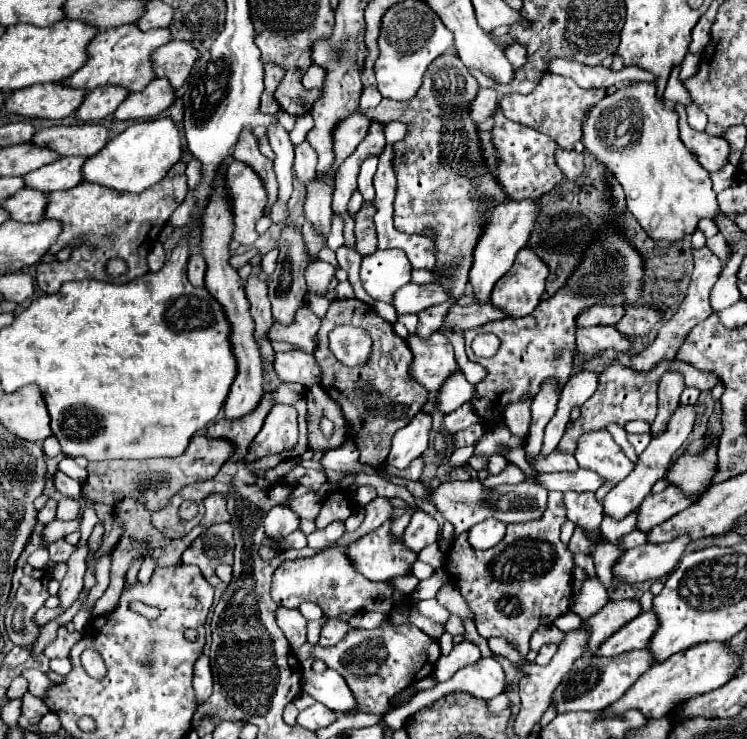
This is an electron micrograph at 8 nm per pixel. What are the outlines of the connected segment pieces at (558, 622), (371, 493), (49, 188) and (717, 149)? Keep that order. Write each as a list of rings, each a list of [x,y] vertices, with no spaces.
[[[569,610],[564,615],[556,618],[553,624],[557,626],[559,630],[563,632],[568,632],[569,630],[578,628],[580,626],[581,621],[582,620],[577,614]]]
[[[361,486],[361,488],[357,488],[355,490],[355,502],[359,504],[359,506],[367,506],[371,500],[375,500],[377,498],[377,492],[375,492],[375,488],[373,486]]]
[[[59,158],[51,164],[45,164],[31,174],[23,176],[25,188],[33,188],[39,192],[55,192],[55,190],[69,190],[81,182],[81,166],[87,158]]]
[[[675,104],[673,110],[679,114],[681,142],[695,154],[697,162],[707,170],[715,172],[727,164],[729,144],[719,136],[709,136],[707,132],[697,132],[687,124],[687,112],[683,104]]]

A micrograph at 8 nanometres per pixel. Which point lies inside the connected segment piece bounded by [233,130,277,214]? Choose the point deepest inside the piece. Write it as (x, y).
(246, 150)

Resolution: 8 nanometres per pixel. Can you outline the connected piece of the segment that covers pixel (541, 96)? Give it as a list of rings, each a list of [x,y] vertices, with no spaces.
[[[545,72],[543,78],[539,80],[539,84],[535,86],[535,90],[527,96],[521,94],[513,94],[513,96],[503,96],[501,110],[503,114],[513,120],[519,122],[523,126],[531,126],[543,134],[547,134],[549,138],[553,138],[559,146],[563,148],[573,148],[573,144],[577,140],[581,140],[583,132],[581,132],[581,124],[587,118],[587,112],[601,100],[605,98],[607,90],[599,88],[596,90],[581,90],[571,78],[565,76],[557,76],[551,72]]]

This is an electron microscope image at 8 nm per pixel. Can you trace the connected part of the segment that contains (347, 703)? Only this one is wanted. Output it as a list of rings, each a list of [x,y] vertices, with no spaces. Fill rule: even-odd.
[[[327,668],[321,674],[313,670],[305,672],[303,690],[337,714],[353,714],[359,710],[359,704],[353,692],[349,690],[347,682],[343,682],[343,676],[335,674],[335,670],[331,668]]]

